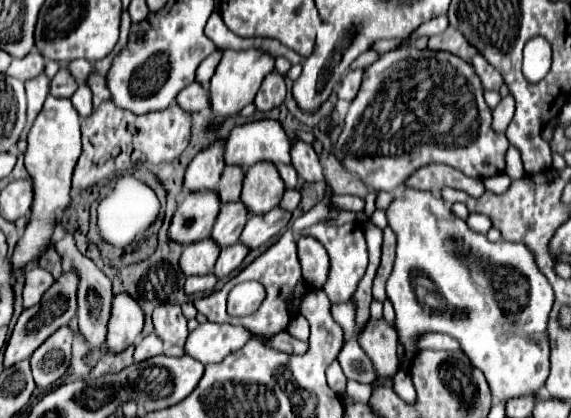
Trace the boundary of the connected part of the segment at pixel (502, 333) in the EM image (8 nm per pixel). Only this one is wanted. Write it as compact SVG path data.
M406 188L402 196L396 196L390 202L386 216L388 226L396 234L396 260L386 282L386 294L396 310L396 330L406 356L414 356L414 338L418 334L442 332L456 338L460 350L484 372L494 400L506 402L530 394L538 398L550 372L548 316L554 294L530 250L514 242L486 240L484 234L472 232L464 220L452 216L440 198L424 190Z

